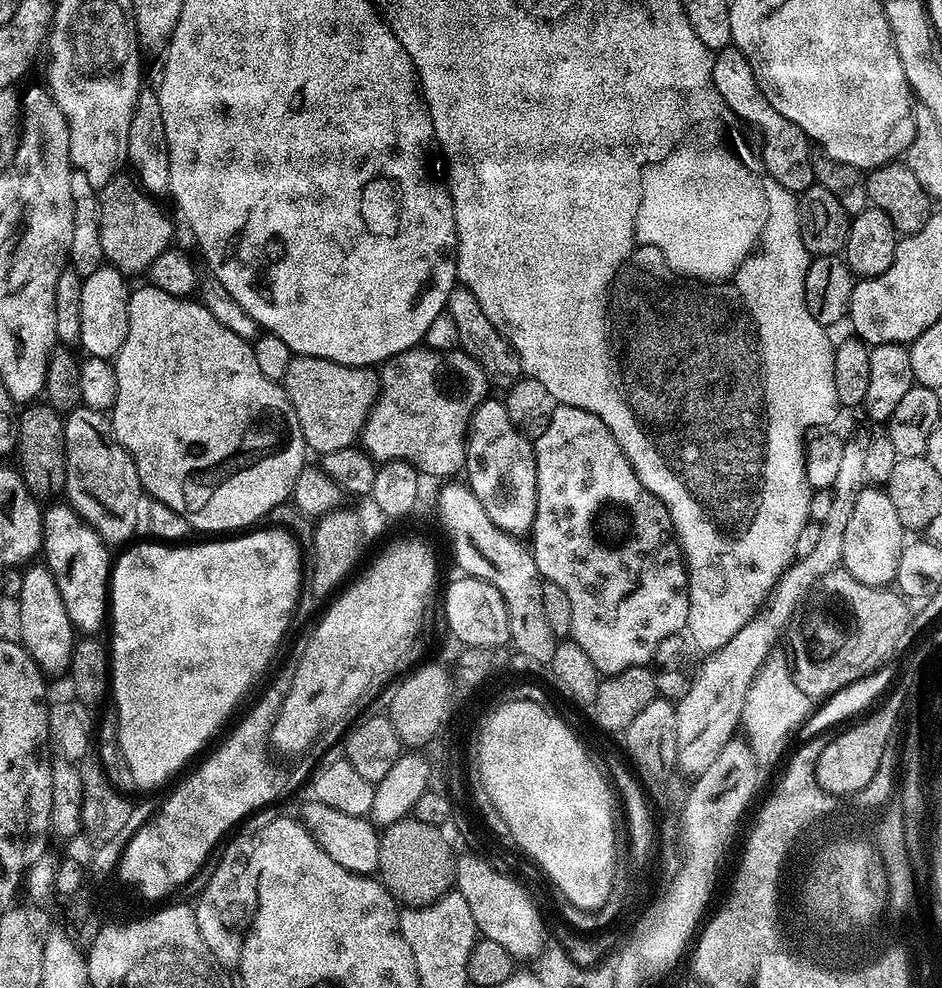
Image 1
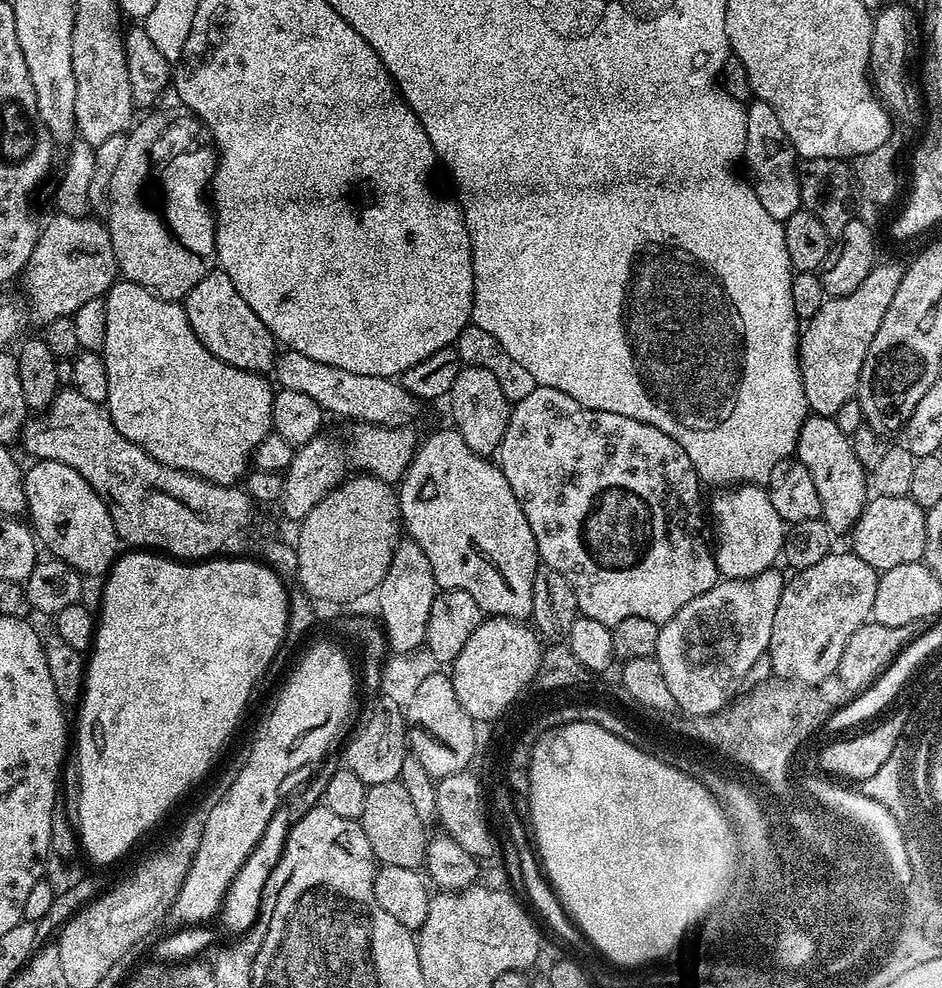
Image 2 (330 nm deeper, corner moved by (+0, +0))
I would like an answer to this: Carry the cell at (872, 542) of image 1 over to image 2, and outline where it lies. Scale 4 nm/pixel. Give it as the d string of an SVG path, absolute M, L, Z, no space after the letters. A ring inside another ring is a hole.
M809 415L798 434L794 453L814 478L814 486L822 498L822 519L832 534L851 533L870 499L870 480L866 469L854 458L849 433L838 430L835 419L830 416Z

